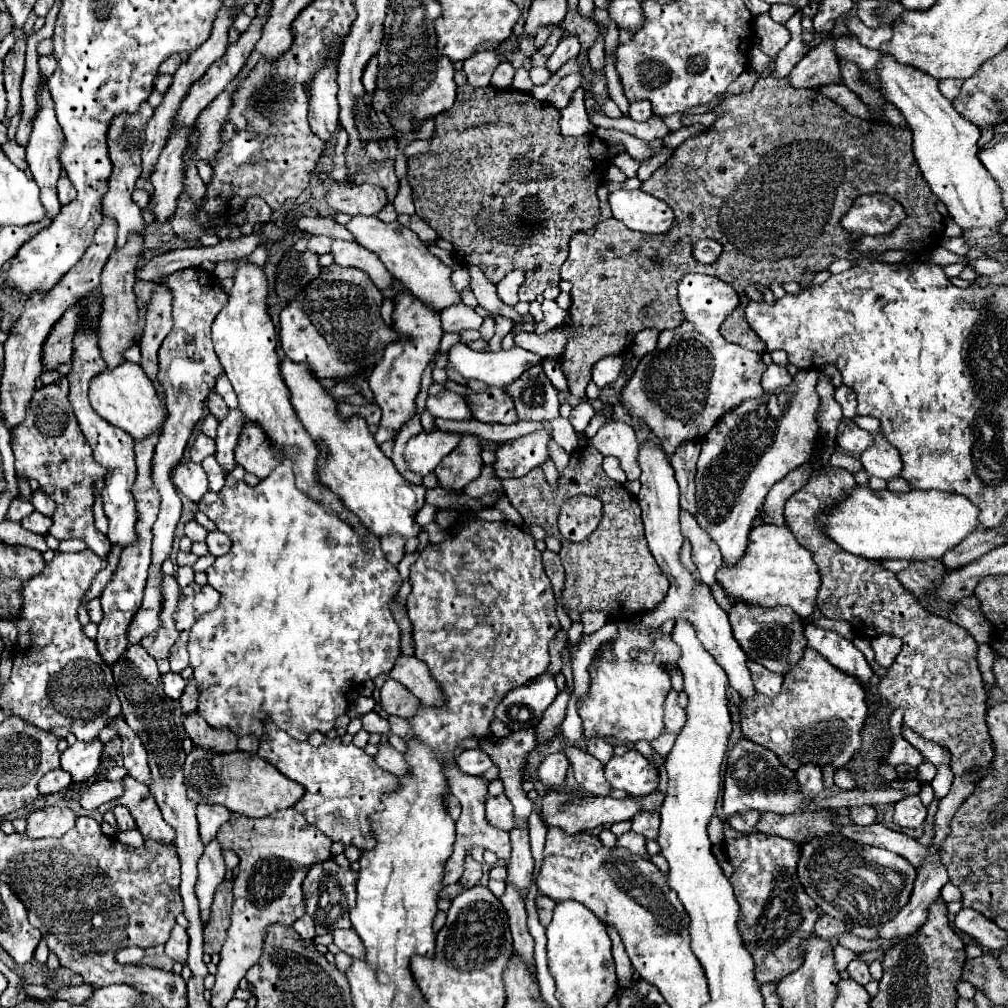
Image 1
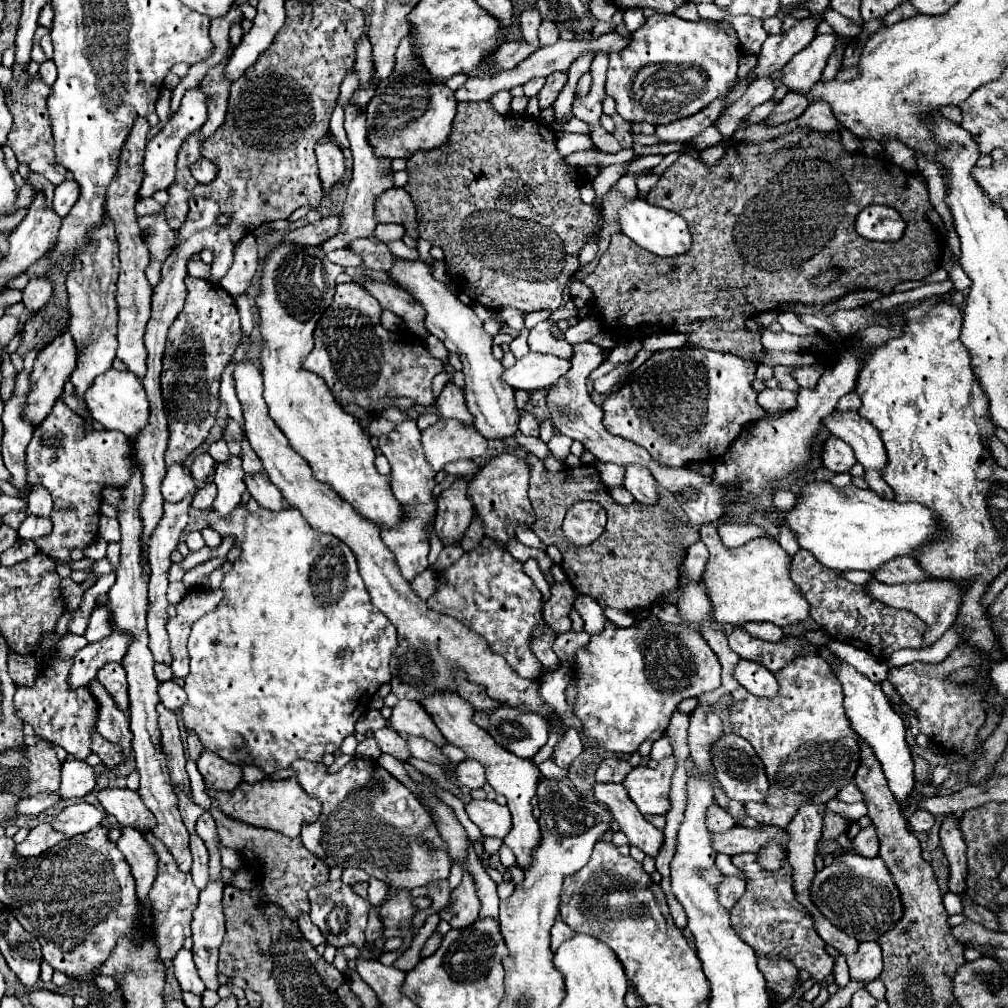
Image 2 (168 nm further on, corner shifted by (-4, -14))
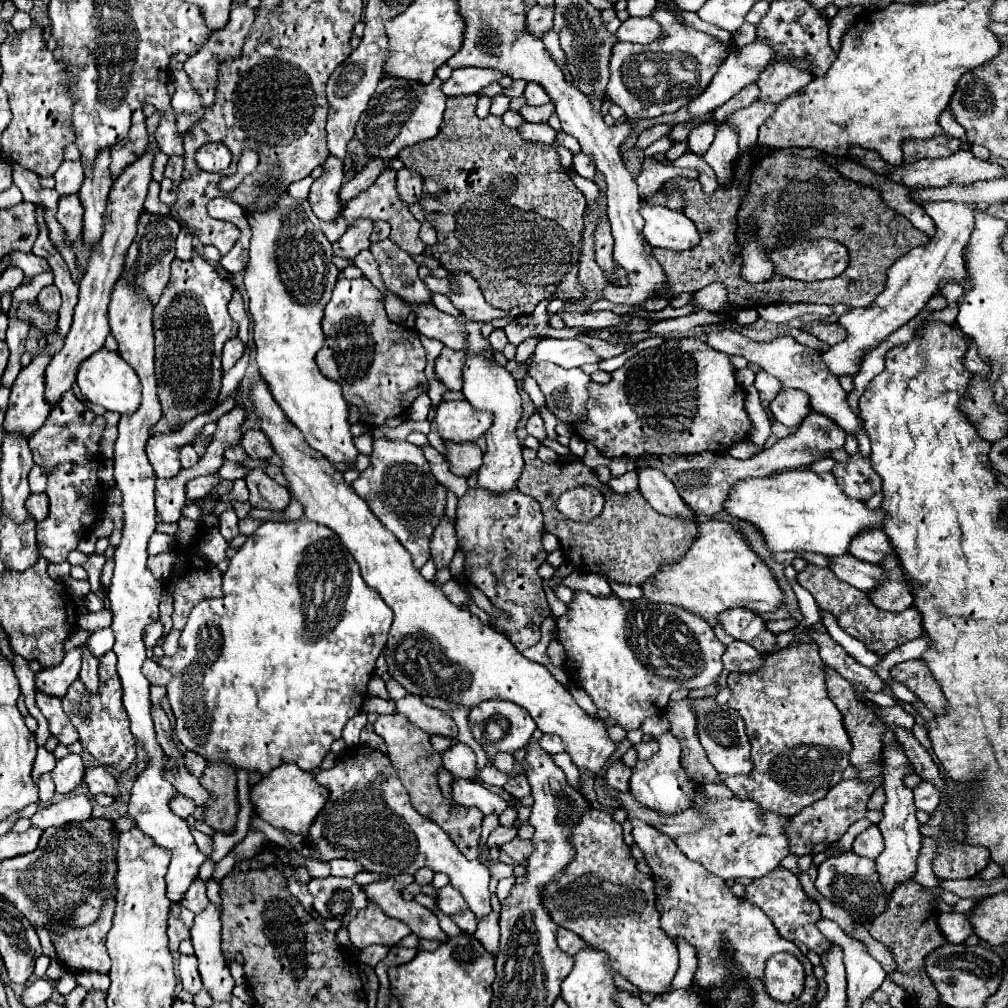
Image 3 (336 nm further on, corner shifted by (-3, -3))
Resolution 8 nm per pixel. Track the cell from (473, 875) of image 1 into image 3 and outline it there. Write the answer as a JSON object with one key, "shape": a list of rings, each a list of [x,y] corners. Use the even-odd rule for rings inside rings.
{"shape":[[[451,884],[446,885],[438,892],[438,908],[448,914],[462,930],[474,932],[478,918],[468,908],[460,892]]]}

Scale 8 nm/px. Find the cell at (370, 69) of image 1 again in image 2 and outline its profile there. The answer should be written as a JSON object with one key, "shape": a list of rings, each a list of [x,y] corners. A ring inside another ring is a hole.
{"shape":[[[363,35],[357,42],[354,70],[361,85],[369,83],[373,76],[371,43],[366,35]]]}

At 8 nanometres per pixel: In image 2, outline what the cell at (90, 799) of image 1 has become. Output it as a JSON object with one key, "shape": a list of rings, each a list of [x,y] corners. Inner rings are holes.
{"shape":[[[81,801],[81,803],[75,803],[71,807],[65,807],[51,821],[51,827],[55,831],[61,831],[67,837],[73,837],[73,835],[91,831],[93,827],[97,827],[101,823],[101,819],[103,819],[103,811],[101,809],[97,809],[91,803]]]}

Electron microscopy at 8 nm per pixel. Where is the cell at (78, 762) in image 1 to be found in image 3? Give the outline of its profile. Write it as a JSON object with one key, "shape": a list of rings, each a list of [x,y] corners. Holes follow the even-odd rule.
{"shape":[[[68,754],[66,758],[56,762],[52,770],[52,780],[56,784],[58,794],[72,792],[84,780],[84,762],[78,754]]]}

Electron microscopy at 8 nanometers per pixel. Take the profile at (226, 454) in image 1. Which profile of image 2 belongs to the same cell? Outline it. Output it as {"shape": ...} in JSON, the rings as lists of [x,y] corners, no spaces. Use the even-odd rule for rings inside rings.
{"shape":[[[231,457],[227,463],[219,463],[215,469],[215,485],[217,485],[217,499],[213,503],[213,511],[221,517],[229,517],[237,505],[241,505],[241,495],[245,493],[243,481],[243,467],[239,457]]]}

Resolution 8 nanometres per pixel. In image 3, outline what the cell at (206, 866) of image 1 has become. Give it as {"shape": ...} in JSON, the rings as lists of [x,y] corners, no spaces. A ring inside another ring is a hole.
{"shape":[[[210,902],[200,914],[194,916],[190,936],[204,988],[212,994],[214,1000],[228,1002],[232,996],[234,980],[220,950],[220,926],[220,908]]]}

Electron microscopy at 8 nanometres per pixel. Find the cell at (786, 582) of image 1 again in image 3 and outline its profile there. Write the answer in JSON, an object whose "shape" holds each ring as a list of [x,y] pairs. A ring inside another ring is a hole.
{"shape":[[[706,520],[706,522],[698,524],[696,542],[684,554],[684,558],[672,566],[664,566],[660,570],[660,574],[656,574],[648,582],[644,582],[642,590],[648,600],[658,602],[658,604],[680,606],[680,608],[704,618],[710,626],[714,626],[718,622],[718,616],[730,608],[748,608],[756,614],[766,614],[766,612],[776,612],[780,608],[780,604],[784,602],[784,590],[780,588],[776,576],[762,562],[762,558],[752,550],[752,546],[744,538],[744,534],[734,524],[720,522],[720,520]]]}

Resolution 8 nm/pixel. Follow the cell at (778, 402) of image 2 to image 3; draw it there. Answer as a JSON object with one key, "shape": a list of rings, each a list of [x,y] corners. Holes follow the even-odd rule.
{"shape":[[[782,386],[776,398],[770,402],[770,410],[784,426],[798,426],[810,414],[808,396],[804,396],[802,390]]]}

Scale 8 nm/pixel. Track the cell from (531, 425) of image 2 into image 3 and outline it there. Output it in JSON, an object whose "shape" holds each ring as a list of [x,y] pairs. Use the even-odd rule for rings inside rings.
{"shape":[[[536,412],[528,418],[526,422],[526,430],[530,436],[536,436],[538,440],[544,440],[546,438],[546,432],[544,432],[544,422],[542,422],[542,416]]]}

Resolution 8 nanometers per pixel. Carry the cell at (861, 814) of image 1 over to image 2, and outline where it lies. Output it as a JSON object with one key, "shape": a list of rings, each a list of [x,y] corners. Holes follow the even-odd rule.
{"shape":[[[875,827],[861,829],[859,835],[853,839],[853,847],[855,847],[855,853],[861,857],[867,857],[867,859],[877,857],[879,855],[879,841],[877,841]]]}

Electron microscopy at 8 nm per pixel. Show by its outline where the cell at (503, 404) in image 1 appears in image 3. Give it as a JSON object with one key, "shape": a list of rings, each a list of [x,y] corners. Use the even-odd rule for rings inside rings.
{"shape":[[[340,278],[338,280],[332,300],[324,308],[322,330],[324,330],[326,340],[324,340],[322,350],[316,354],[316,364],[320,372],[326,374],[326,378],[342,386],[344,400],[360,408],[362,422],[374,422],[374,418],[380,418],[380,424],[384,424],[382,420],[390,416],[402,416],[410,408],[410,404],[422,392],[428,390],[428,380],[424,376],[426,350],[420,344],[420,336],[414,330],[388,320],[384,312],[382,294],[370,280],[366,278],[364,280],[362,278],[354,278],[354,280]]]}

